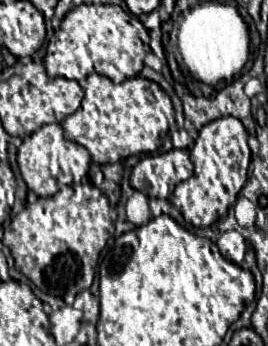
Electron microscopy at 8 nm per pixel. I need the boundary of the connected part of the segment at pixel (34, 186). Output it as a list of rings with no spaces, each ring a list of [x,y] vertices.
[[[50,123],[42,125],[36,133],[24,137],[20,149],[17,150],[17,163],[28,189],[34,191],[38,197],[50,197],[62,185],[86,183],[81,181],[89,171],[90,153],[82,145],[64,139],[60,123]]]

